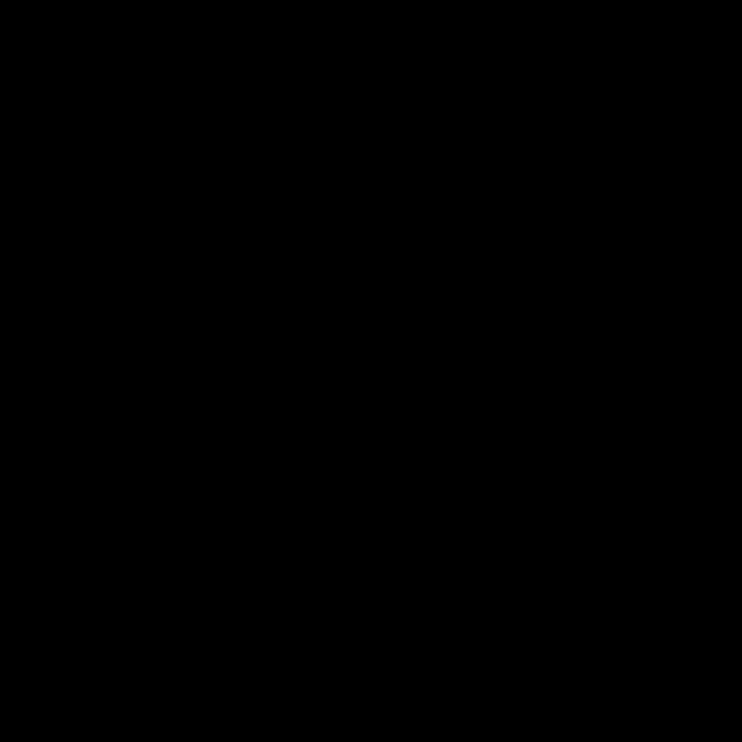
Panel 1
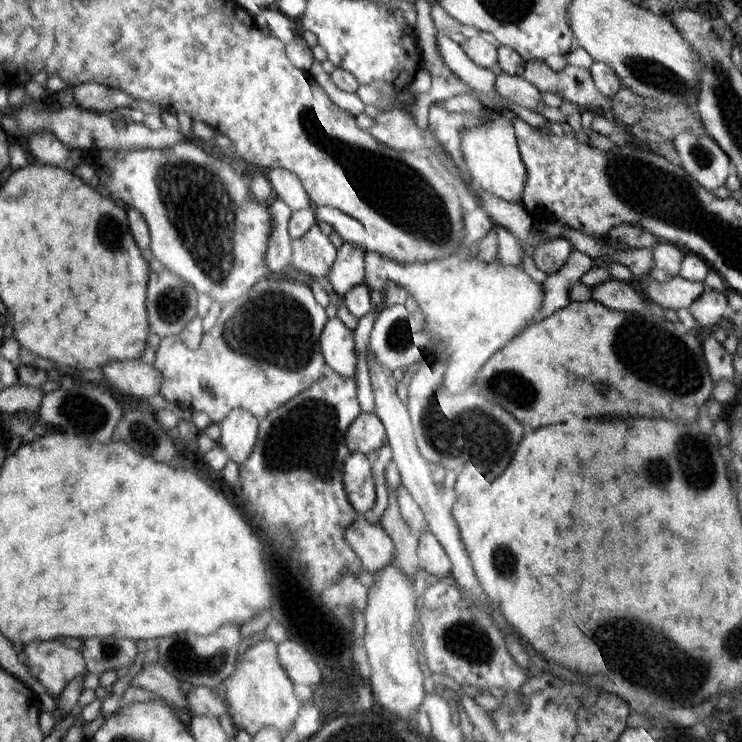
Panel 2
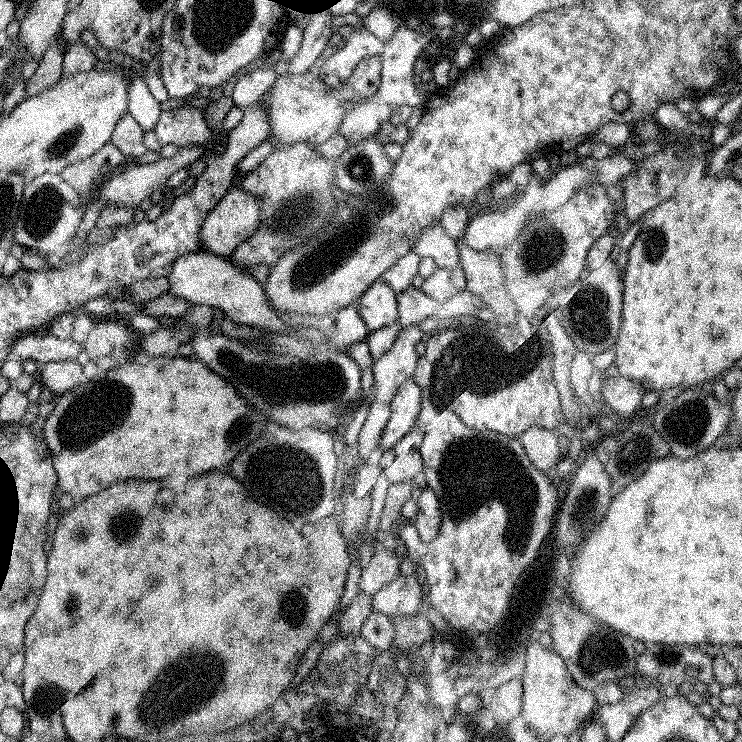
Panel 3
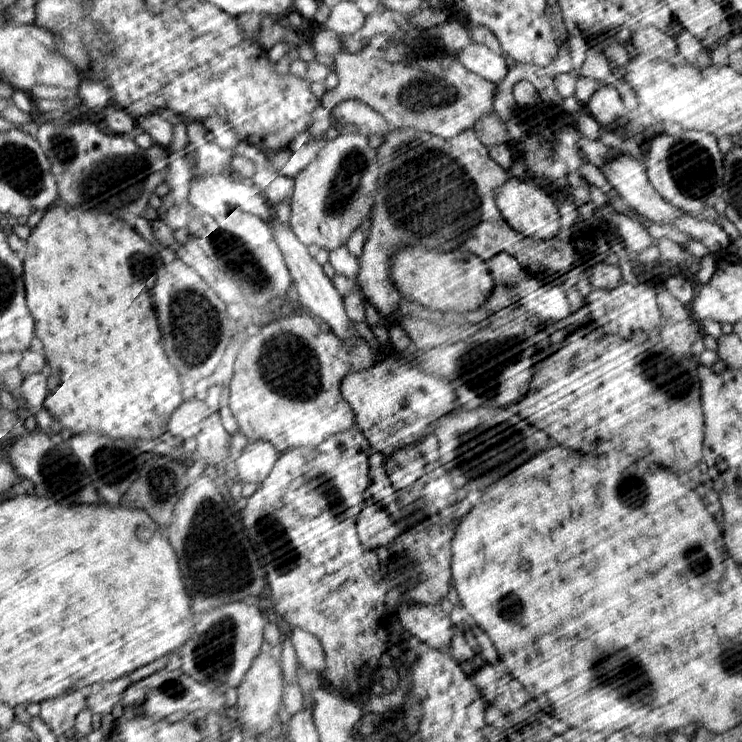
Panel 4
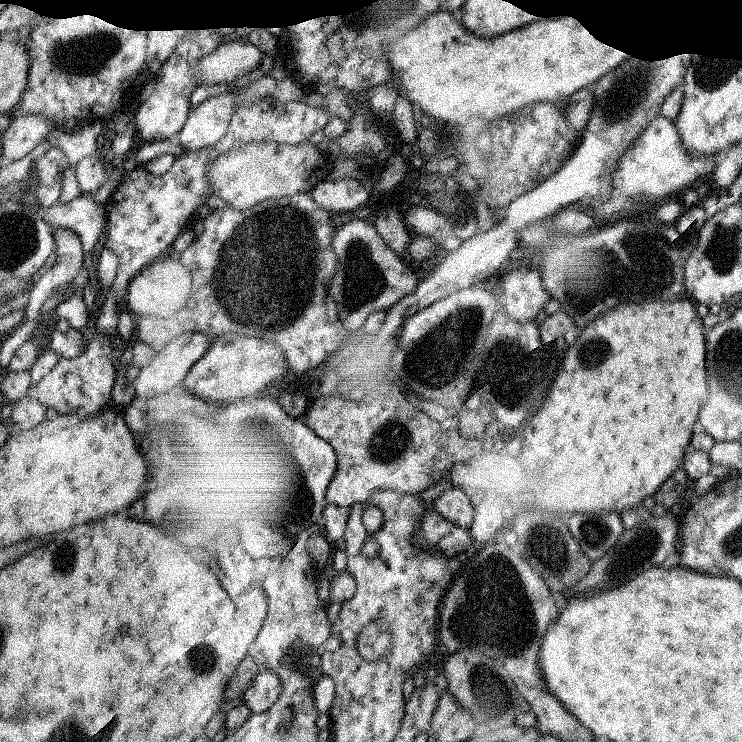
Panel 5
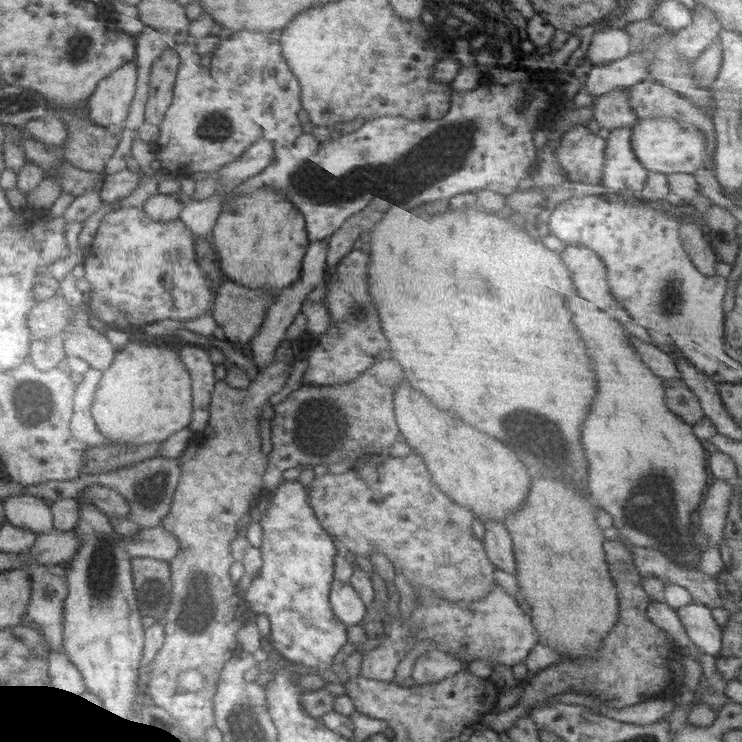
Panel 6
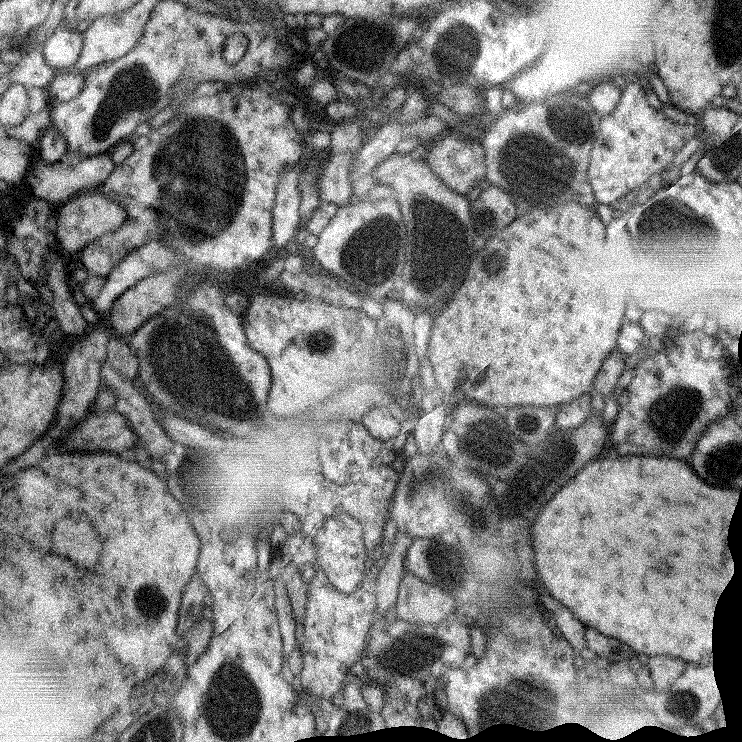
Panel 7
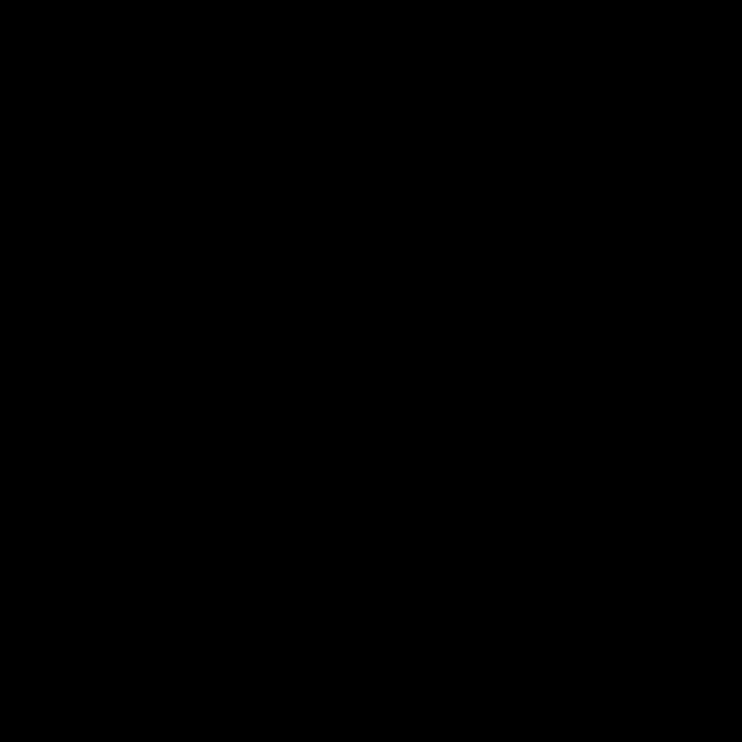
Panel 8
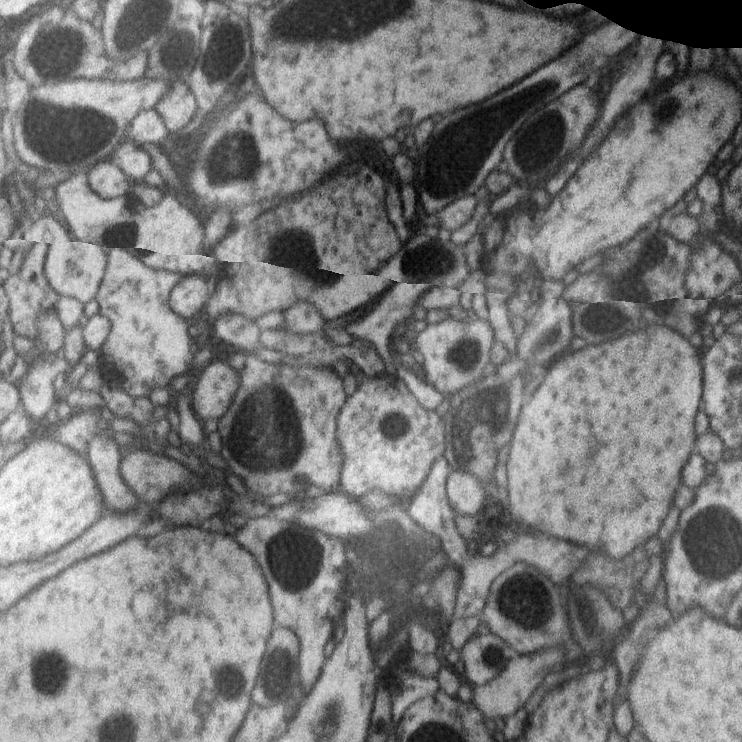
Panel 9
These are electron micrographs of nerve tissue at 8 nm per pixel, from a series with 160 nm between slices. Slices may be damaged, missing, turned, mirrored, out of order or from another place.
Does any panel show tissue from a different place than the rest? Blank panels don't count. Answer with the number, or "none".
6

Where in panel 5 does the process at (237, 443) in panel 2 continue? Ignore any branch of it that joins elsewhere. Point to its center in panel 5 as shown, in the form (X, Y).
(454, 505)

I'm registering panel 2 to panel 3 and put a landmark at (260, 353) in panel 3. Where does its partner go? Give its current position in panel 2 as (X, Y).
(494, 315)

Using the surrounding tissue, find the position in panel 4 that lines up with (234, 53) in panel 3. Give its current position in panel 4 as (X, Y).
(492, 29)

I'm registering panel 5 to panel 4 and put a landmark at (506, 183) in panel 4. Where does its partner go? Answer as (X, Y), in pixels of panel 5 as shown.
(185, 254)

